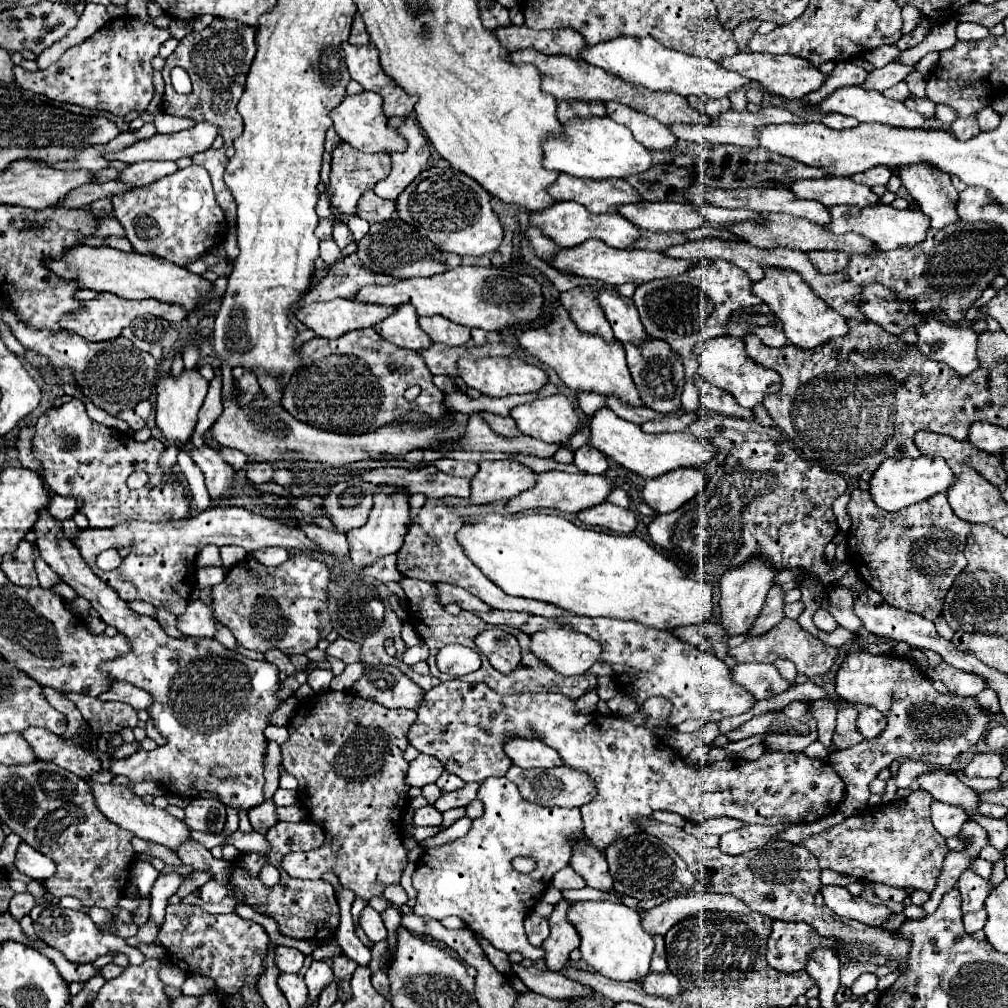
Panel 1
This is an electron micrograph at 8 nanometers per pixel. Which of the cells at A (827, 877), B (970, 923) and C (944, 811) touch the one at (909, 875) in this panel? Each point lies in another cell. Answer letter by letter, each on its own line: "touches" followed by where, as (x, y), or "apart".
A: touches (840, 873)
B: apart
C: touches (932, 822)

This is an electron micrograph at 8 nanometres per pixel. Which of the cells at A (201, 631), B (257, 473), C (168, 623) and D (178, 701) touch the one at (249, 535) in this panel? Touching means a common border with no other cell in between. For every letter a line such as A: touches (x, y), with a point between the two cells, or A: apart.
A: touches (184, 611)
B: apart
C: touches (167, 610)
D: touches (97, 574)

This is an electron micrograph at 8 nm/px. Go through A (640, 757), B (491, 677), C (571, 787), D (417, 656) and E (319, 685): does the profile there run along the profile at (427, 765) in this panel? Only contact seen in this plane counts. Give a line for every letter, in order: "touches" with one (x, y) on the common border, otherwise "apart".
A: touches (436, 758)
B: apart
C: apart
D: apart
E: apart

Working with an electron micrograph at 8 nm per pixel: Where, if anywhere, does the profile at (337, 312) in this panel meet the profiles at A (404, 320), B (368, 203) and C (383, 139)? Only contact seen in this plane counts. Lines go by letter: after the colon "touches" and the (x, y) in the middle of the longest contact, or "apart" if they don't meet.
A: touches (385, 318)
B: apart
C: apart

